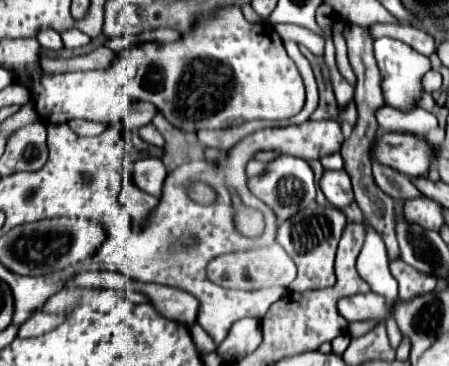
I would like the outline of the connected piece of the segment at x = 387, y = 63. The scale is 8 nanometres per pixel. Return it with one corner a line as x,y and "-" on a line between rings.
380,37
374,41
374,55
380,67
380,77
382,77
382,93
384,93
384,103
398,109
398,111
412,111
416,109
418,101
424,95
422,87
422,77
430,69
430,59
416,53
412,47
404,45
402,41
390,39
390,37

